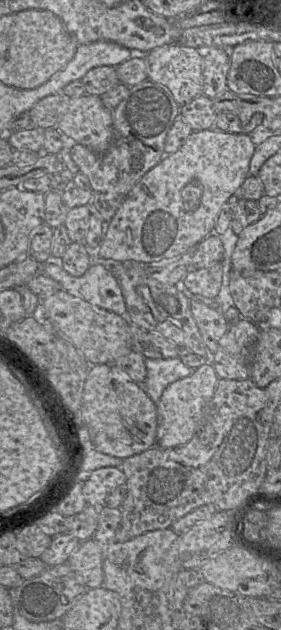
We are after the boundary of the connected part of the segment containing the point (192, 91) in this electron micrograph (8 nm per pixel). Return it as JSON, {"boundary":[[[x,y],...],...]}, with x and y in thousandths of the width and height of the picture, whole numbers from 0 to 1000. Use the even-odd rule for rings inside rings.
{"boundary":[[[616,68],[527,83],[516,95],[527,125],[594,140],[641,170],[719,149],[722,89],[701,76]]]}

